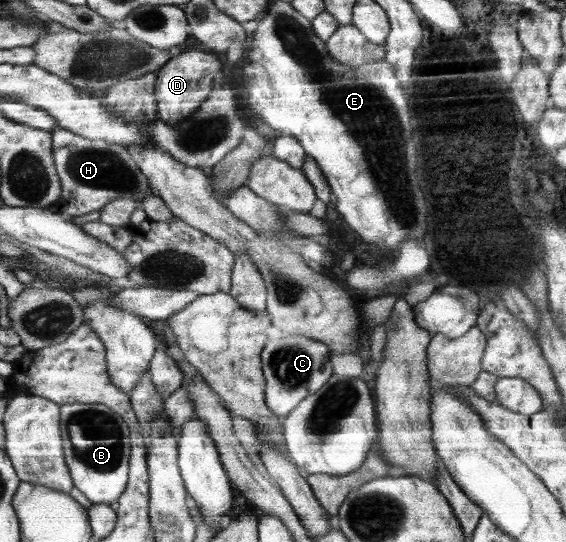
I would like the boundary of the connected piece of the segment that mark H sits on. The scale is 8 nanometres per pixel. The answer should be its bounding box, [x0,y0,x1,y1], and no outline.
[52,128,155,221]

